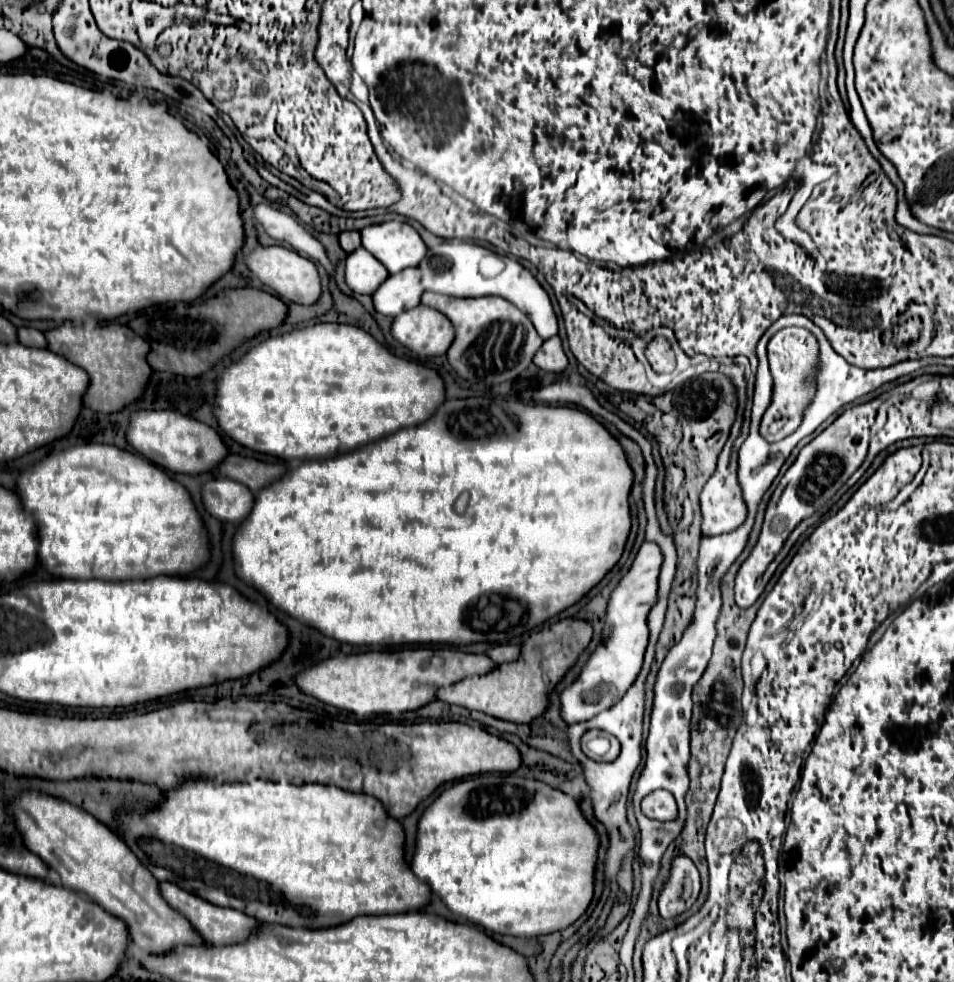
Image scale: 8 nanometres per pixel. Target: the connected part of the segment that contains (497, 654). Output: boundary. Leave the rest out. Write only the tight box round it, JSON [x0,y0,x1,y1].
[487,645,521,663]

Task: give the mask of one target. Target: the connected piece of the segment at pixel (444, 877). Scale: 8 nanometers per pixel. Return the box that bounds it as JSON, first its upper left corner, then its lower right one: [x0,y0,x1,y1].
[411,773,599,937]

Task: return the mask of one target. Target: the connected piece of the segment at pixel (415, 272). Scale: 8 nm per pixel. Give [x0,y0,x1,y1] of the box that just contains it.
[373,267,423,317]

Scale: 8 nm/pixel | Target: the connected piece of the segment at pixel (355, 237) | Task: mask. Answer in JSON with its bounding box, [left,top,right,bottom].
[339,231,361,253]

